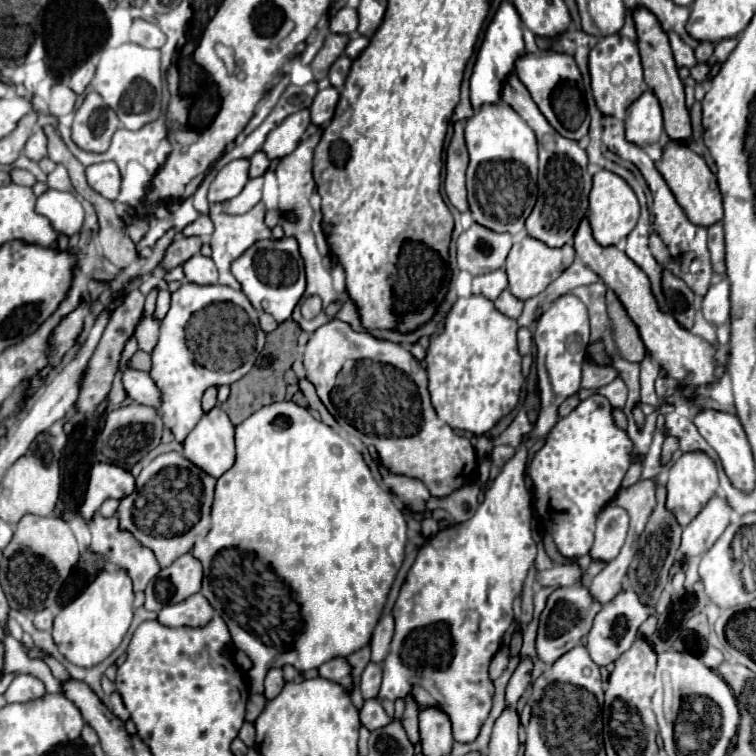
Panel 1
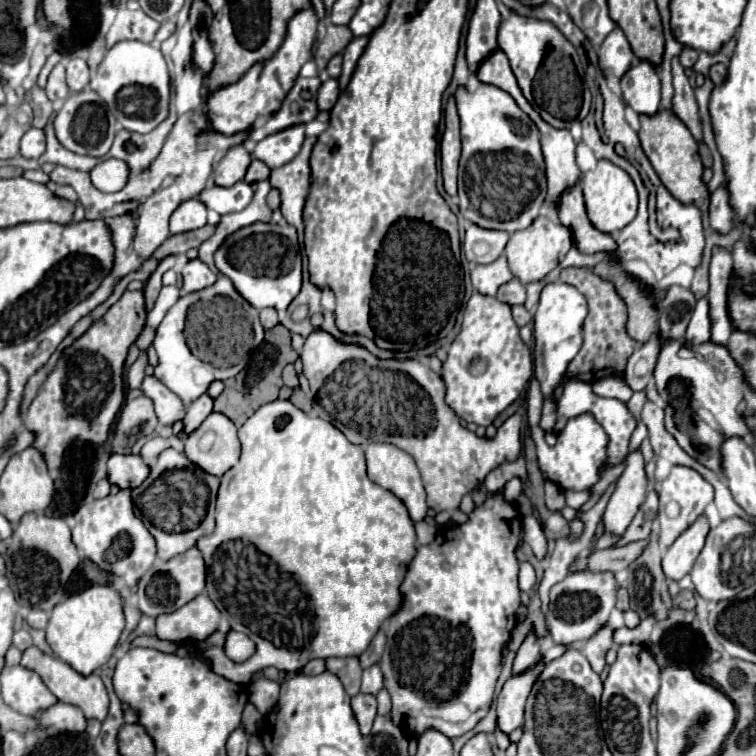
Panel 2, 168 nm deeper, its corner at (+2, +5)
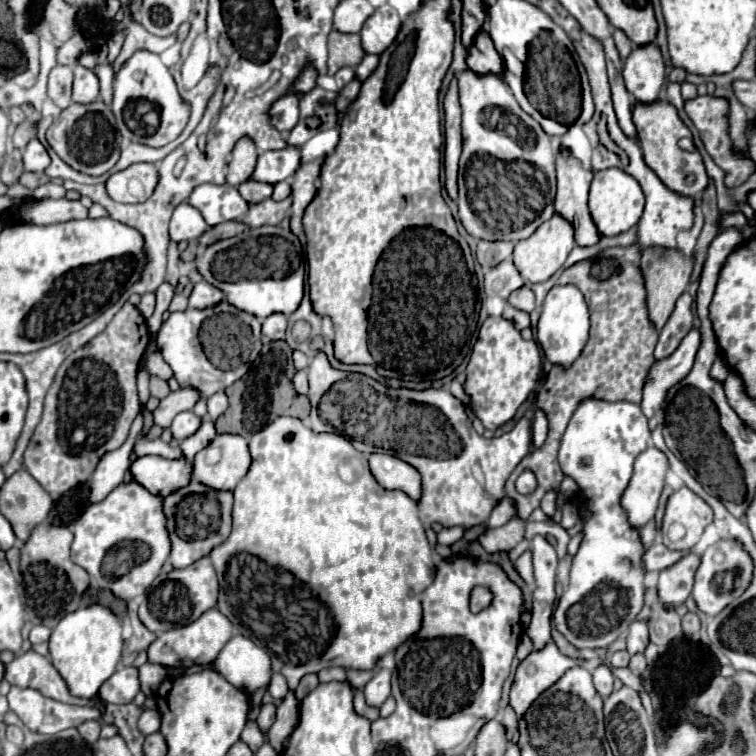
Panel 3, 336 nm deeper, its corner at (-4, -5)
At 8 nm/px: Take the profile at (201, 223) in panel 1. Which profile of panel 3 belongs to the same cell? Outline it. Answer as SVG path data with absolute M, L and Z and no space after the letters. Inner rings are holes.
M182 202L170 220L170 238L174 242L182 242L182 240L198 240L206 230L206 222L202 218L202 214L198 210L194 210L194 206L190 206L188 202Z

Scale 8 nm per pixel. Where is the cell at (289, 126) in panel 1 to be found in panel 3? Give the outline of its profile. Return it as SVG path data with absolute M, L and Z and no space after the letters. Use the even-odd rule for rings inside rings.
M288 146L284 150L270 150L258 156L256 170L252 178L256 182L276 184L292 176L300 166L300 150L296 146Z

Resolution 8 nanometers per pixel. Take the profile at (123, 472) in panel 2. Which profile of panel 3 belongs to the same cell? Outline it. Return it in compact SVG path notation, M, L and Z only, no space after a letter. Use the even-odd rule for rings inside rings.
M142 456L132 462L130 472L132 478L148 492L160 494L164 498L166 494L172 494L190 482L192 466L184 458L168 460L162 456Z

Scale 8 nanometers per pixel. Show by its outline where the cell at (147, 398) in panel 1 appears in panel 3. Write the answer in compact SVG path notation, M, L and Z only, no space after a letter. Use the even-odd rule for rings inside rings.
M188 410L188 412L180 412L180 414L174 418L170 430L172 430L174 438L176 438L178 442L182 442L182 440L186 440L188 436L192 436L192 434L198 430L200 424L202 424L202 418L198 418L194 412Z

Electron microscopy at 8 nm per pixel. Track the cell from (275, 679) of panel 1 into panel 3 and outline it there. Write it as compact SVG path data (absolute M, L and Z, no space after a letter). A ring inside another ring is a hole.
M274 704L262 706L256 724L258 724L258 728L264 732L264 736L268 736L268 730L270 730L270 726L274 724L274 718L276 718L276 706L274 706Z

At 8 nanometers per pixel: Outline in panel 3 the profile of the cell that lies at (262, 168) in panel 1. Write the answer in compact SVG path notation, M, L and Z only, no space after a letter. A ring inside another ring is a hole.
M250 178L250 180L242 182L242 186L240 186L238 192L240 192L240 196L242 196L248 204L258 204L258 202L270 198L272 186L270 186L270 184L264 184L264 182L256 182L256 180Z

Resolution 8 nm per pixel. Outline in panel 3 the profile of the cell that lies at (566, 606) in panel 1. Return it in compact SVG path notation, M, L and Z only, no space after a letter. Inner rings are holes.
M588 398L584 400L564 436L560 442L560 452L558 460L562 466L564 476L572 478L578 486L578 494L574 500L578 506L586 506L590 510L590 516L582 524L584 538L580 542L580 548L572 560L572 572L570 572L570 586L566 592L560 596L558 606L554 610L554 626L556 630L576 648L606 648L610 646L622 632L630 628L630 624L636 620L636 614L644 606L644 570L642 570L642 550L644 544L640 542L640 530L630 526L626 512L620 506L620 498L632 478L632 466L636 456L648 446L650 430L648 430L648 420L642 414L640 406L634 402L604 402L604 400L594 400Z

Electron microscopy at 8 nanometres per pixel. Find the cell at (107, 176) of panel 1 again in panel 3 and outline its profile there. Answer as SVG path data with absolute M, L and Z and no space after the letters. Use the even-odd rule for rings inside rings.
M138 162L112 174L106 182L108 194L116 202L138 204L152 196L154 186L158 184L158 170L154 164Z

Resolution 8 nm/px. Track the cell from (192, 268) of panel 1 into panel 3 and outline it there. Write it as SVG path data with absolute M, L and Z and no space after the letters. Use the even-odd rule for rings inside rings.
M198 282L194 284L194 290L190 294L190 308L196 308L196 310L214 308L222 300L224 300L224 294L218 288L210 286L208 282Z

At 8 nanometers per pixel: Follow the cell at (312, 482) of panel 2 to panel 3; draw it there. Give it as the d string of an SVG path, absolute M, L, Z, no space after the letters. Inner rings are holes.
M280 416L276 418L272 424L268 424L266 428L262 428L260 432L256 432L252 438L250 438L250 454L252 454L252 466L246 474L246 478L242 478L242 482L236 486L234 490L234 512L232 512L232 518L234 518L234 526L232 526L232 534L228 536L228 540L220 546L216 546L212 552L210 552L210 558L214 562L214 568L218 572L218 580L220 580L220 598L218 598L218 610L228 618L232 620L236 626L238 626L238 632L244 634L244 636L250 636L258 646L266 648L266 652L270 654L272 658L272 670L274 672L280 672L286 680L288 680L288 686L290 690L294 690L300 682L300 678L304 674L310 674L310 672L320 672L322 668L328 668L328 666L342 666L342 668L358 668L358 670L372 670L376 666L376 662L388 654L388 652L394 652L402 642L406 642L406 638L414 636L418 630L420 630L420 624L422 624L422 606L420 606L420 592L432 584L434 580L434 574L436 574L436 566L434 566L434 560L432 560L432 548L426 540L426 532L424 532L424 526L418 518L418 508L416 508L416 502L412 498L408 498L402 490L386 490L382 488L376 478L372 476L370 468L368 468L368 460L362 452L354 450L354 446L350 446L350 442L346 438L342 438L340 434L316 434L312 432L310 428L306 428L298 418L290 418L290 416Z

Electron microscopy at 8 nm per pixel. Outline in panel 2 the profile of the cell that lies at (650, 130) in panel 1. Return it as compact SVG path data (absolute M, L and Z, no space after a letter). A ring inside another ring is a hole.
M638 62L622 78L622 98L636 112L654 116L660 108L660 78L652 64Z

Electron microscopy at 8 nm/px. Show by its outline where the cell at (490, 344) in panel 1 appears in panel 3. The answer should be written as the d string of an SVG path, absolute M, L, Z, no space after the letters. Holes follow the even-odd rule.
M496 316L486 318L466 368L468 380L464 388L472 398L470 406L474 414L488 430L496 430L498 426L506 424L510 418L514 418L518 406L528 398L528 394L538 386L540 372L542 356L538 344L534 340L522 340L512 322Z

